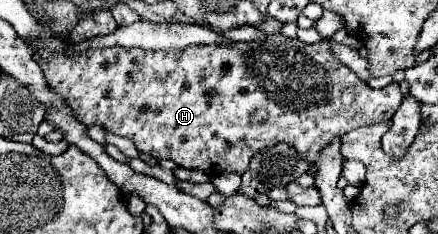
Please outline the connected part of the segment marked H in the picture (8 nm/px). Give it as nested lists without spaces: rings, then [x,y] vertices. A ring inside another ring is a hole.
[[[272,34],[272,36],[266,36],[264,40],[260,42],[238,42],[234,46],[218,46],[218,44],[198,44],[198,46],[188,46],[182,50],[142,50],[142,48],[120,48],[120,46],[112,46],[112,48],[100,48],[100,50],[86,50],[86,52],[74,52],[74,58],[62,58],[62,54],[50,54],[50,52],[36,52],[34,54],[34,60],[40,64],[40,68],[44,70],[46,78],[48,78],[48,84],[50,88],[54,88],[56,92],[60,92],[68,106],[72,108],[74,116],[86,124],[86,126],[100,126],[104,130],[110,130],[112,134],[118,134],[118,136],[126,136],[130,138],[136,148],[140,152],[146,152],[150,156],[156,156],[158,160],[164,160],[164,158],[170,158],[174,160],[178,166],[190,170],[200,170],[206,175],[212,177],[218,172],[238,172],[242,174],[246,168],[248,168],[248,162],[250,158],[264,150],[266,146],[274,146],[276,142],[288,142],[290,146],[294,146],[300,154],[300,158],[308,160],[312,166],[314,162],[318,160],[320,156],[320,150],[324,146],[328,146],[332,142],[334,136],[344,136],[346,132],[350,130],[356,130],[360,126],[366,126],[366,124],[376,124],[376,122],[390,122],[392,116],[396,114],[398,106],[402,104],[402,94],[400,94],[400,88],[398,84],[390,84],[382,90],[374,90],[370,86],[366,86],[350,68],[346,68],[344,64],[340,64],[332,52],[330,52],[330,44],[326,40],[318,42],[318,44],[304,44],[300,42],[298,38],[286,38],[282,34]],[[246,64],[260,64],[260,72],[252,74],[252,70],[246,66]]]

